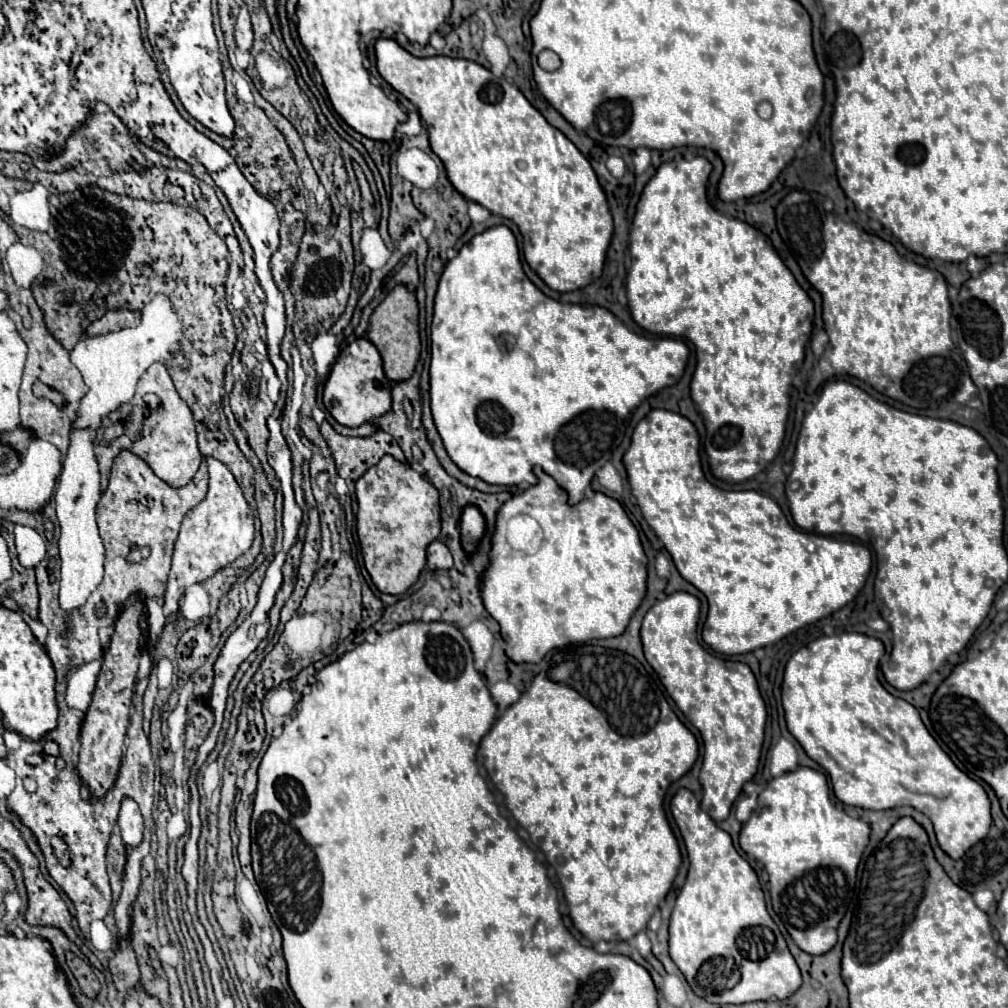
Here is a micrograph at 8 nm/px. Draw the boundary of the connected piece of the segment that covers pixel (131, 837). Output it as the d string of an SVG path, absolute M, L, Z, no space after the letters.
M123 799L121 811L119 811L119 827L125 847L139 847L143 841L143 817L139 813L139 807L133 799Z

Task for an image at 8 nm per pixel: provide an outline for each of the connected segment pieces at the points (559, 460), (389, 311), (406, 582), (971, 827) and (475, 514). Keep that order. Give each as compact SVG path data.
M505 225L491 227L479 235L475 235L467 245L463 245L455 259L445 265L445 271L439 279L437 295L435 295L435 313L431 323L431 411L439 435L443 437L445 449L449 457L463 469L465 473L483 479L493 485L519 485L519 483L535 483L533 467L539 465L547 475L557 479L557 483L569 493L569 503L575 505L583 499L587 485L591 483L597 469L601 469L609 459L613 449L619 445L625 433L625 419L631 415L635 407L641 405L643 399L661 391L663 387L675 385L687 365L689 347L675 337L655 337L647 339L633 331L629 331L621 319L617 319L611 311L597 305L573 305L559 303L547 297L541 289L537 289L523 271L519 259L519 247L513 231Z
M397 285L373 311L371 315L371 327L369 327L369 341L375 343L383 357L385 373L391 381L405 381L413 375L415 365L419 361L421 353L421 341L419 341L419 305L415 299L415 293L409 291L405 285Z
M385 455L377 465L367 469L355 489L359 503L357 535L371 581L381 593L401 595L419 579L427 563L425 549L441 531L439 491L425 475L391 455Z
M857 632L822 636L801 647L789 659L783 677L781 693L787 727L805 753L829 773L833 793L839 801L861 809L915 807L931 817L941 849L949 857L961 859L967 849L989 833L991 801L985 789L967 773L957 769L953 759L931 737L919 717L919 711L911 703L893 697L881 685L879 661L883 653L885 645L879 639Z
M465 505L459 519L461 545L467 555L473 555L485 535L485 517L477 505Z

